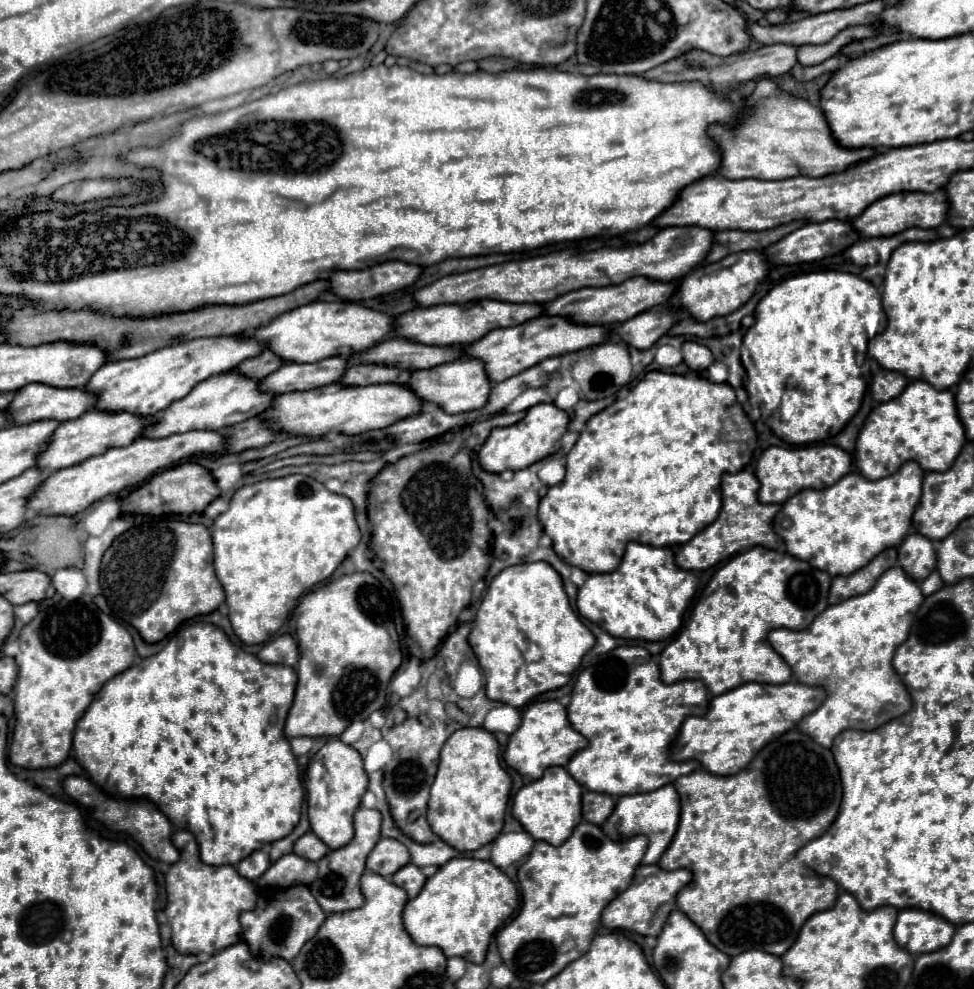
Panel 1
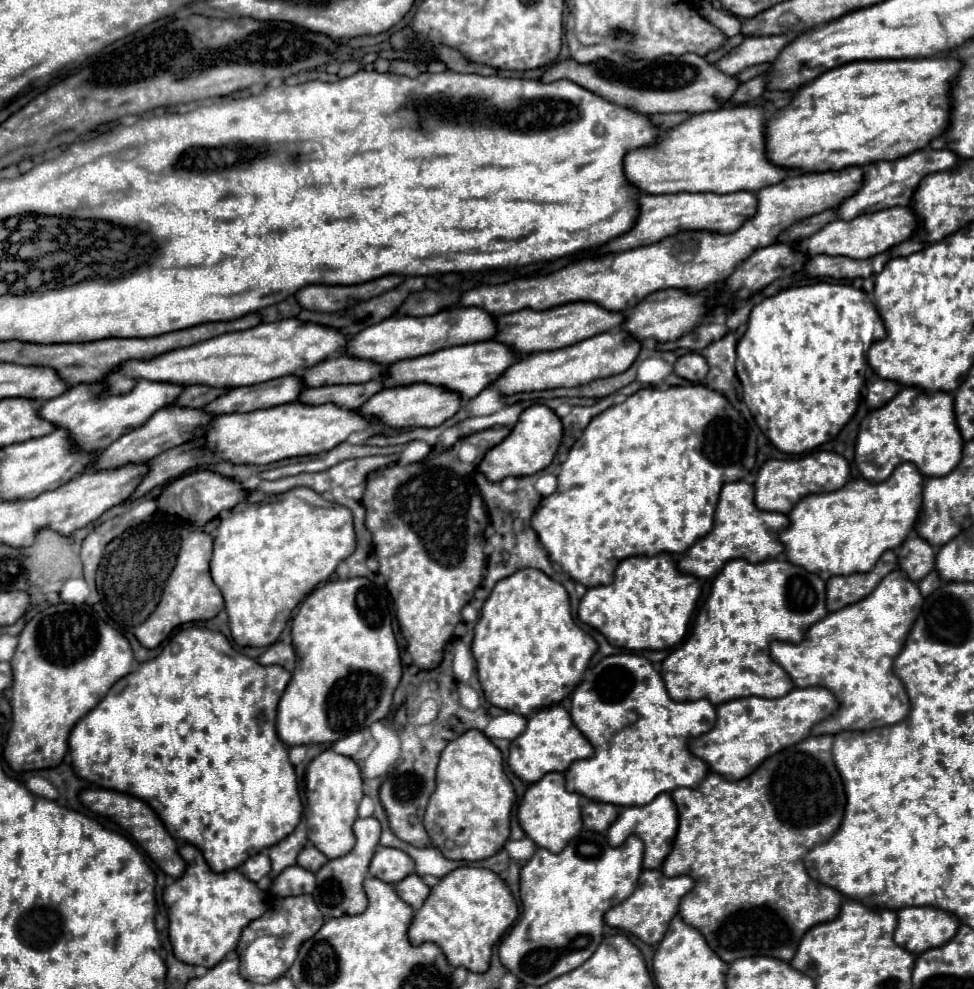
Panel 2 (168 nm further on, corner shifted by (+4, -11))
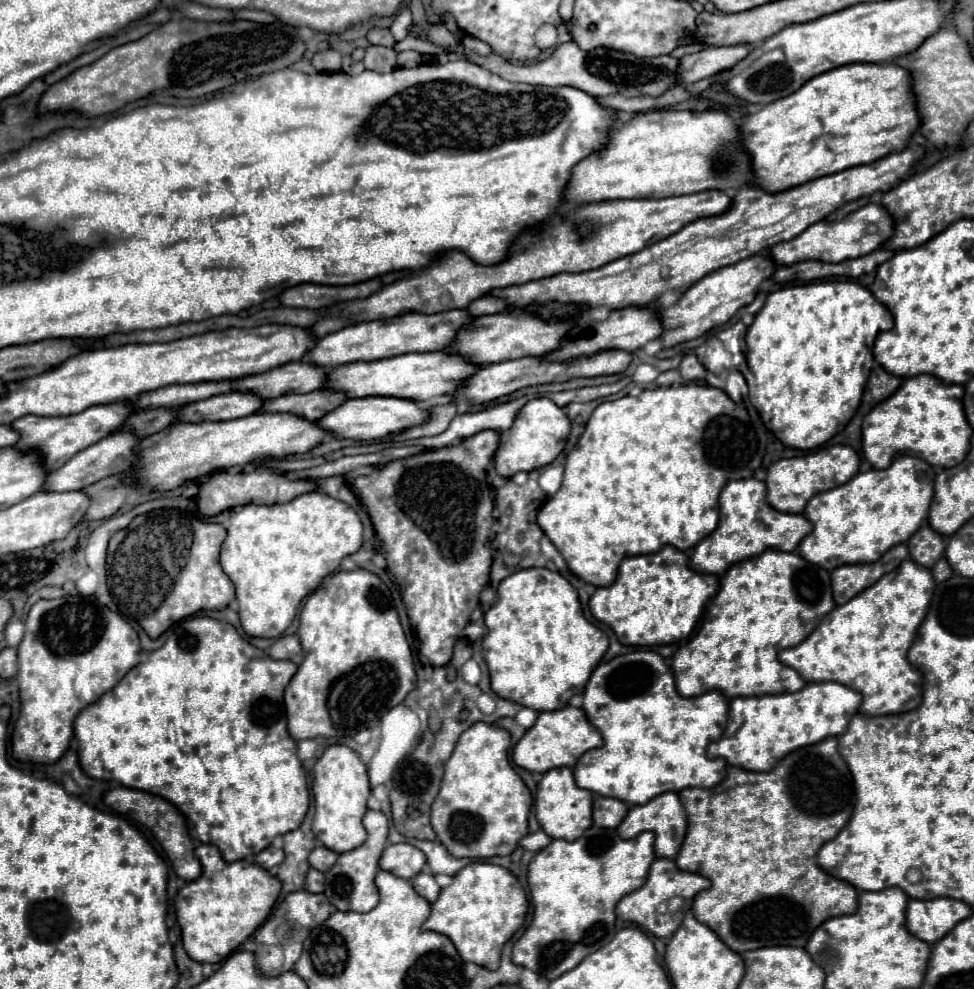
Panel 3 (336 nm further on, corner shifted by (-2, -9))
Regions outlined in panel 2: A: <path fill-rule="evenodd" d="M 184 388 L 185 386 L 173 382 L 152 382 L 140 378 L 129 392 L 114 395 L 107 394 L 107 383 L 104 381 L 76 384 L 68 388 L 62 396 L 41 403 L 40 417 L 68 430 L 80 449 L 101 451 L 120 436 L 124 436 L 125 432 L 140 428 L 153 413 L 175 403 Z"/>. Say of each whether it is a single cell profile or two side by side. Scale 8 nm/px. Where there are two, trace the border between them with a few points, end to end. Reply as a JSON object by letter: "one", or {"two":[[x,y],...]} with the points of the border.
{"A":"one"}

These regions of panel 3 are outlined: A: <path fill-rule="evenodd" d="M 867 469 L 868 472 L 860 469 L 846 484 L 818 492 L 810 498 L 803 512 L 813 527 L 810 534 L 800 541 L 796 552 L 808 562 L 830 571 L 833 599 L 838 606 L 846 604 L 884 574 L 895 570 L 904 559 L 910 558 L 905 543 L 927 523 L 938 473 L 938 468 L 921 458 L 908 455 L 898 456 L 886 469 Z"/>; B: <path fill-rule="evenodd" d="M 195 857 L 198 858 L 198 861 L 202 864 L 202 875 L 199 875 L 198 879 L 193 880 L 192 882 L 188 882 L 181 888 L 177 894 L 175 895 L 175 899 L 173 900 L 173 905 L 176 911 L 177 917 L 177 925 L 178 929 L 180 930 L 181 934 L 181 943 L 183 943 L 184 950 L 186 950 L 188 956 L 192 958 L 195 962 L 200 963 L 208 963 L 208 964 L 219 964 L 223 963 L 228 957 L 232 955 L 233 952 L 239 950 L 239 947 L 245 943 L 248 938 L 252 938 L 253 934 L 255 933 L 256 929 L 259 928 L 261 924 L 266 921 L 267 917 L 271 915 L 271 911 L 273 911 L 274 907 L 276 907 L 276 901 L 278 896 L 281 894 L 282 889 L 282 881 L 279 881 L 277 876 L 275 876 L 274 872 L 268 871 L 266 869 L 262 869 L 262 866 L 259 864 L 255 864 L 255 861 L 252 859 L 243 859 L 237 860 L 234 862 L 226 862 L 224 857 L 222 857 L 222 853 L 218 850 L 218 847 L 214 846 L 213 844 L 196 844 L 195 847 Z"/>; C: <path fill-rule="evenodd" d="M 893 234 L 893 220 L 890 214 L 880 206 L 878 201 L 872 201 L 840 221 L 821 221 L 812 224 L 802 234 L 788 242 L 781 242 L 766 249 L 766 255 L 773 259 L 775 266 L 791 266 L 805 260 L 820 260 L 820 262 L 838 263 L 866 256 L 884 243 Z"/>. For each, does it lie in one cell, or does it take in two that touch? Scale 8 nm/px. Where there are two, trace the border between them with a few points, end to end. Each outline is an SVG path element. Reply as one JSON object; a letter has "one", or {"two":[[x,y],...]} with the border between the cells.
{"A":{"two":[[904,543],[900,542],[890,547],[875,561],[845,563],[830,572]]},"B":"one","C":"one"}

